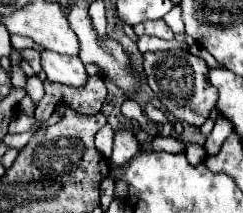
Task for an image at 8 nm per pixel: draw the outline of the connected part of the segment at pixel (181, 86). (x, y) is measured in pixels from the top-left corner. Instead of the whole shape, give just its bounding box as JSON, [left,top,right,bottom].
[143,49,217,127]

